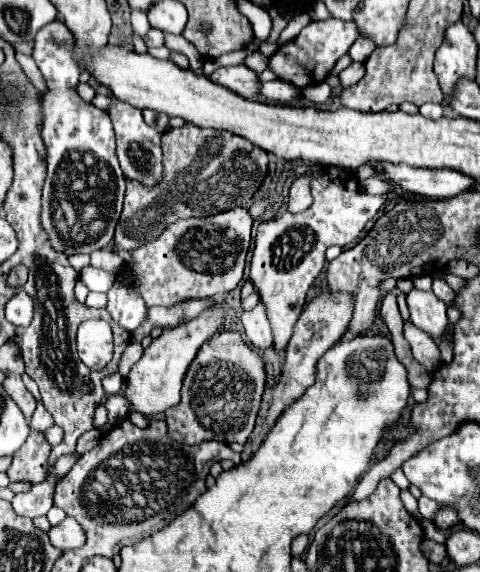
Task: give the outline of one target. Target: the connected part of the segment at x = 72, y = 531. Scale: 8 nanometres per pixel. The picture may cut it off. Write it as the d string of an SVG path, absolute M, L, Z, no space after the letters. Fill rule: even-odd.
M66 517L56 527L51 527L48 535L50 535L50 543L60 547L62 551L68 551L71 548L70 543L73 543L72 548L74 548L76 545L85 543L86 539L84 530L76 519L72 519L72 517Z

